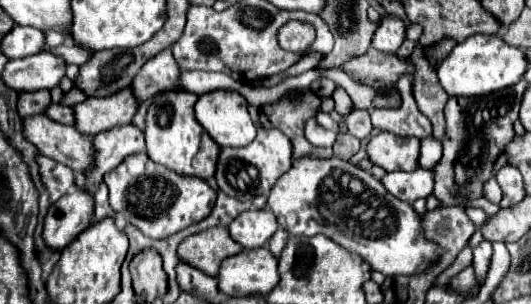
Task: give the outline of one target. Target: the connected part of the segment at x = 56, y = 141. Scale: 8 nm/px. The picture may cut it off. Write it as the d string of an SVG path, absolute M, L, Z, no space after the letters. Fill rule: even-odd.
M40 114L24 118L24 136L38 146L40 154L86 174L94 170L94 138L80 134L74 126L64 126Z

